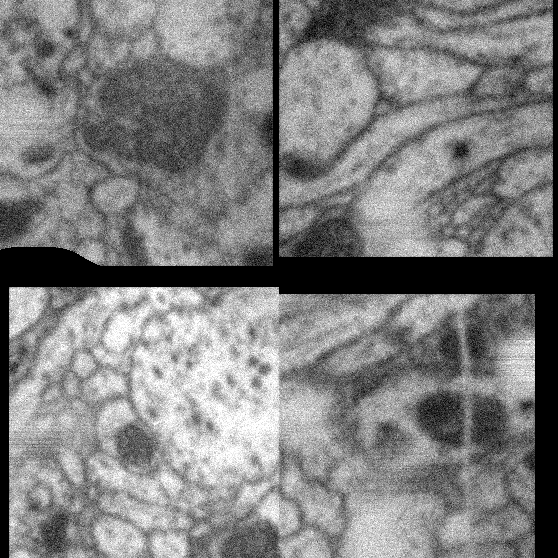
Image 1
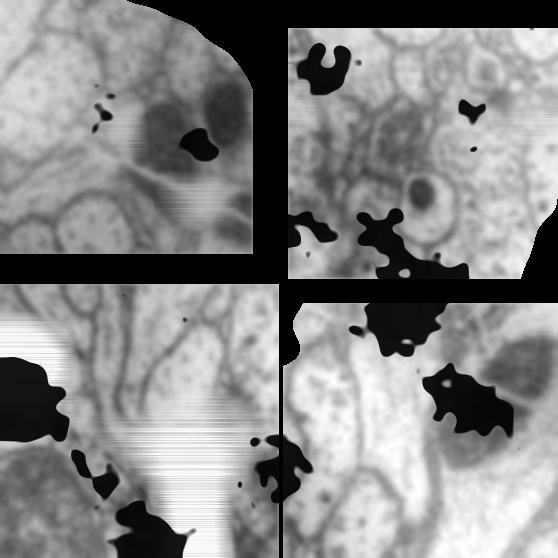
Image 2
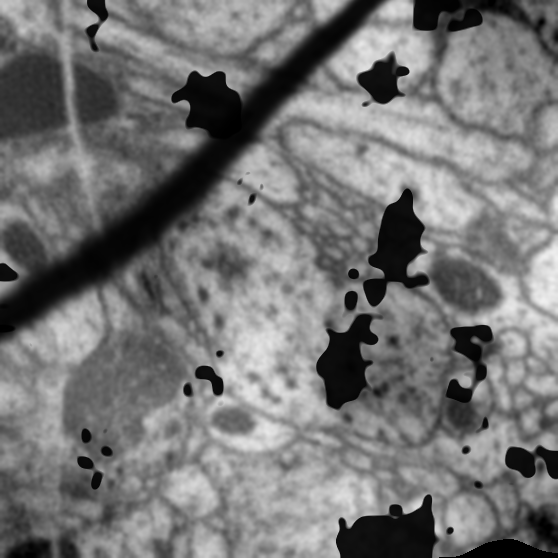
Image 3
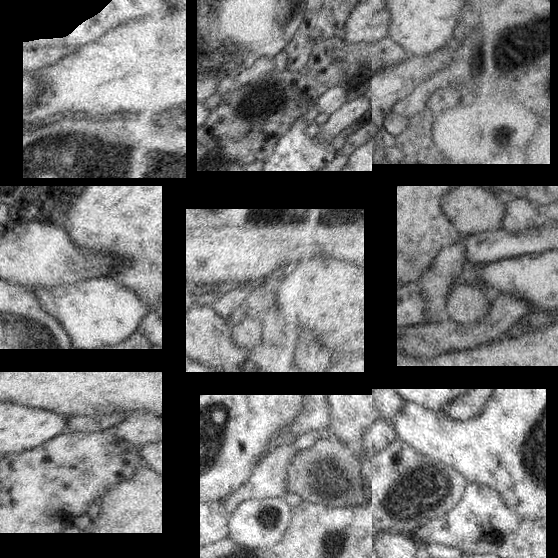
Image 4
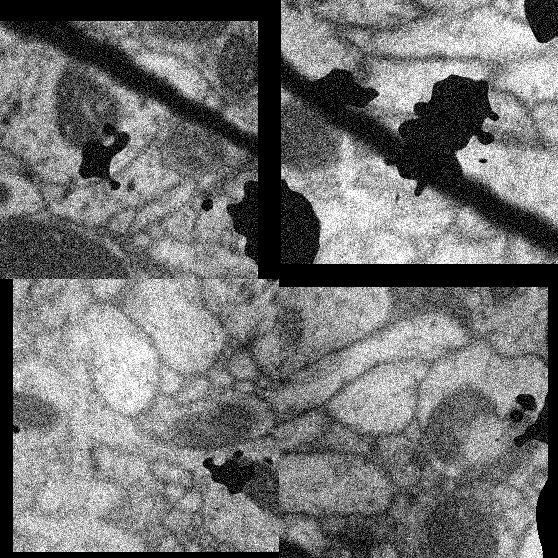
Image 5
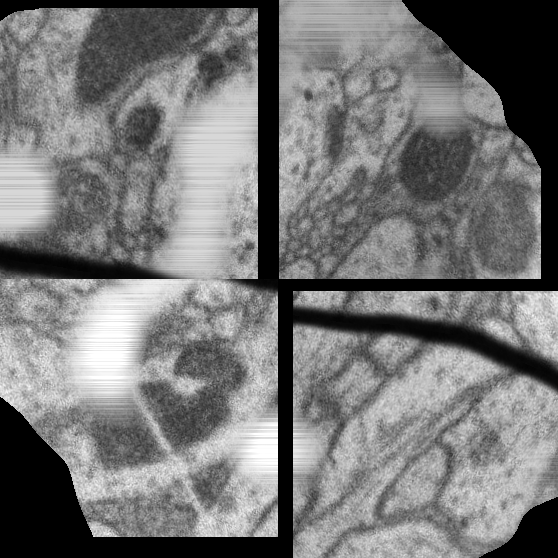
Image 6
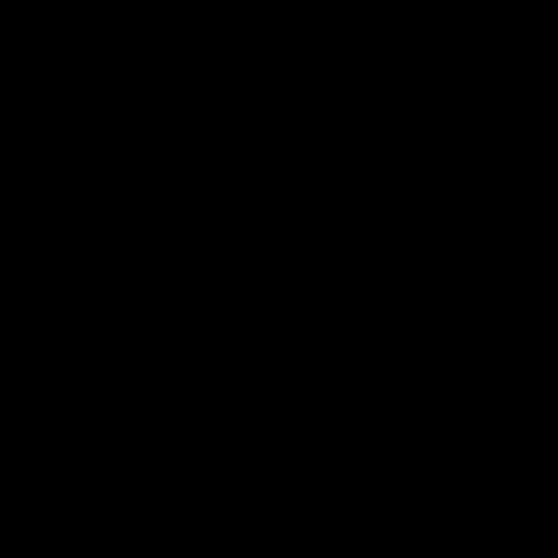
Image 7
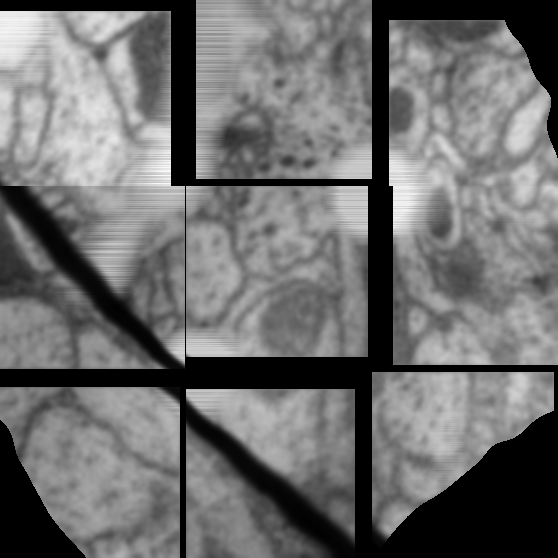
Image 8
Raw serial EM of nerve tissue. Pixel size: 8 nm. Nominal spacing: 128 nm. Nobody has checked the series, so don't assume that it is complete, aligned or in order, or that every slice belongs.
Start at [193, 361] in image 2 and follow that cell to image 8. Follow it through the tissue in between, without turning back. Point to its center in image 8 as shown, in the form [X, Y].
[204, 278]

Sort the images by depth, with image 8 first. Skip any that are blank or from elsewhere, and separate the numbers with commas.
8, 3, 1, 6, 5, 4, 2

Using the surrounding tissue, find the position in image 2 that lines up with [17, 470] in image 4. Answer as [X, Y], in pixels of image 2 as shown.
[246, 365]

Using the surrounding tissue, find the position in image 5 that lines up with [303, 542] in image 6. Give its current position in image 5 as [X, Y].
[401, 41]

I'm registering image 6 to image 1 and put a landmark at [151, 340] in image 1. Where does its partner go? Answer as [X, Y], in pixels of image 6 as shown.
[335, 144]

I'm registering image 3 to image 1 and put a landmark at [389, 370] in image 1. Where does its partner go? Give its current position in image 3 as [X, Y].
[176, 125]

